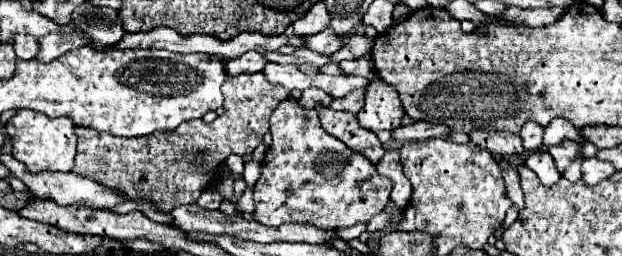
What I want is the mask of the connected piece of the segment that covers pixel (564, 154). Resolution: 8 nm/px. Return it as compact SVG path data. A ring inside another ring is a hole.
M563 140L561 144L551 146L551 148L549 148L549 154L553 156L555 166L557 166L557 170L559 170L561 174L565 172L565 168L567 168L571 162L579 160L579 156L581 156L579 144L573 142L573 140Z

